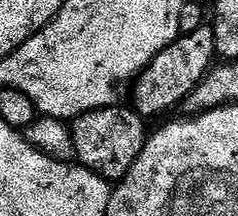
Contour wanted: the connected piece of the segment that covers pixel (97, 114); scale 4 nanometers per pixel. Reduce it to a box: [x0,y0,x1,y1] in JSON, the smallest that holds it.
[71,106,151,182]

